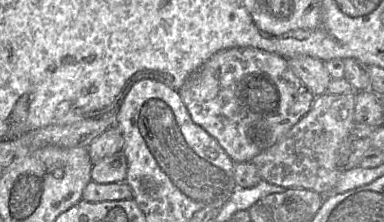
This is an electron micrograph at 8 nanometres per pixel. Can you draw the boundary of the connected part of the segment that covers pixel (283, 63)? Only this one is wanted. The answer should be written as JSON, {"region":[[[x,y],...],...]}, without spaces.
{"region":[[[253,47],[212,55],[178,89],[194,123],[214,137],[235,163],[251,162],[310,110],[314,94],[293,72],[288,59]]]}

